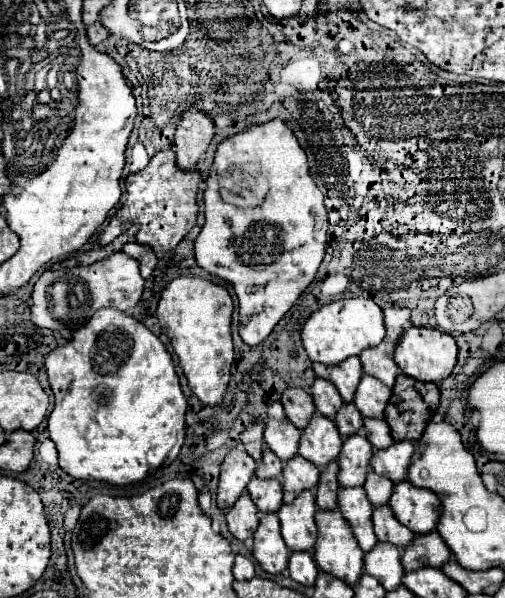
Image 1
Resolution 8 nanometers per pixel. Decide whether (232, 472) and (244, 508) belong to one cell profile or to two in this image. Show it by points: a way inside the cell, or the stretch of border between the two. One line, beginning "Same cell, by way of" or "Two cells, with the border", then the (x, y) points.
Two cells, with the border (226, 512), (230, 510), (232, 506), (234, 506), (236, 500), (238, 500), (238, 498), (240, 498), (240, 496), (246, 491)

